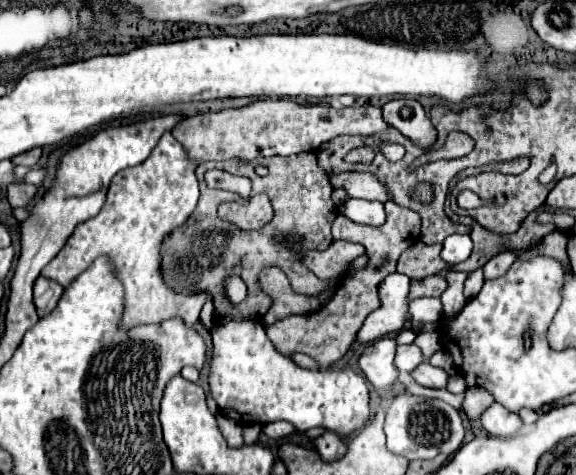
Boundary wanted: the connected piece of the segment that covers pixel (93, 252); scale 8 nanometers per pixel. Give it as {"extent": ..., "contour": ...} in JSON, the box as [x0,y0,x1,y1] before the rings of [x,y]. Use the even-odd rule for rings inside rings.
{"extent":[41,132,207,330],"contour":[[[165,132],[145,162],[135,168],[125,168],[113,176],[101,212],[75,228],[61,252],[41,270],[41,276],[67,288],[93,264],[93,260],[107,256],[115,268],[115,276],[125,288],[121,328],[131,330],[141,324],[161,324],[175,316],[193,326],[207,294],[199,292],[197,296],[177,296],[173,290],[165,288],[159,270],[159,250],[171,228],[181,226],[197,206],[199,184],[195,168],[197,162],[187,160],[183,146],[171,136],[171,132]]]}

